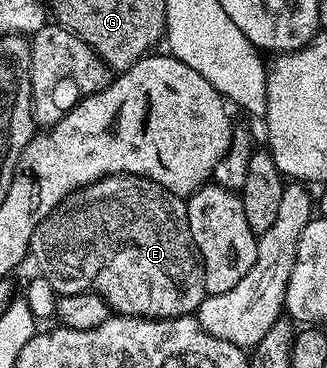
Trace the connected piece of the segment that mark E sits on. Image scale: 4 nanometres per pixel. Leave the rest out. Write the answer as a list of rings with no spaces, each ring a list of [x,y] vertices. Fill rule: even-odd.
[[[109,175],[105,179],[89,183],[86,187],[80,187],[73,194],[68,195],[35,229],[31,251],[34,256],[37,254],[37,267],[41,270],[38,272],[53,286],[57,295],[74,295],[94,291],[96,295],[104,297],[110,312],[119,315],[134,315],[140,319],[174,319],[180,315],[193,315],[206,296],[205,270],[201,264],[201,257],[197,253],[197,246],[193,244],[191,225],[187,225],[185,205],[186,200],[182,196],[163,189],[163,185],[159,185],[155,181],[140,179],[137,175]]]

